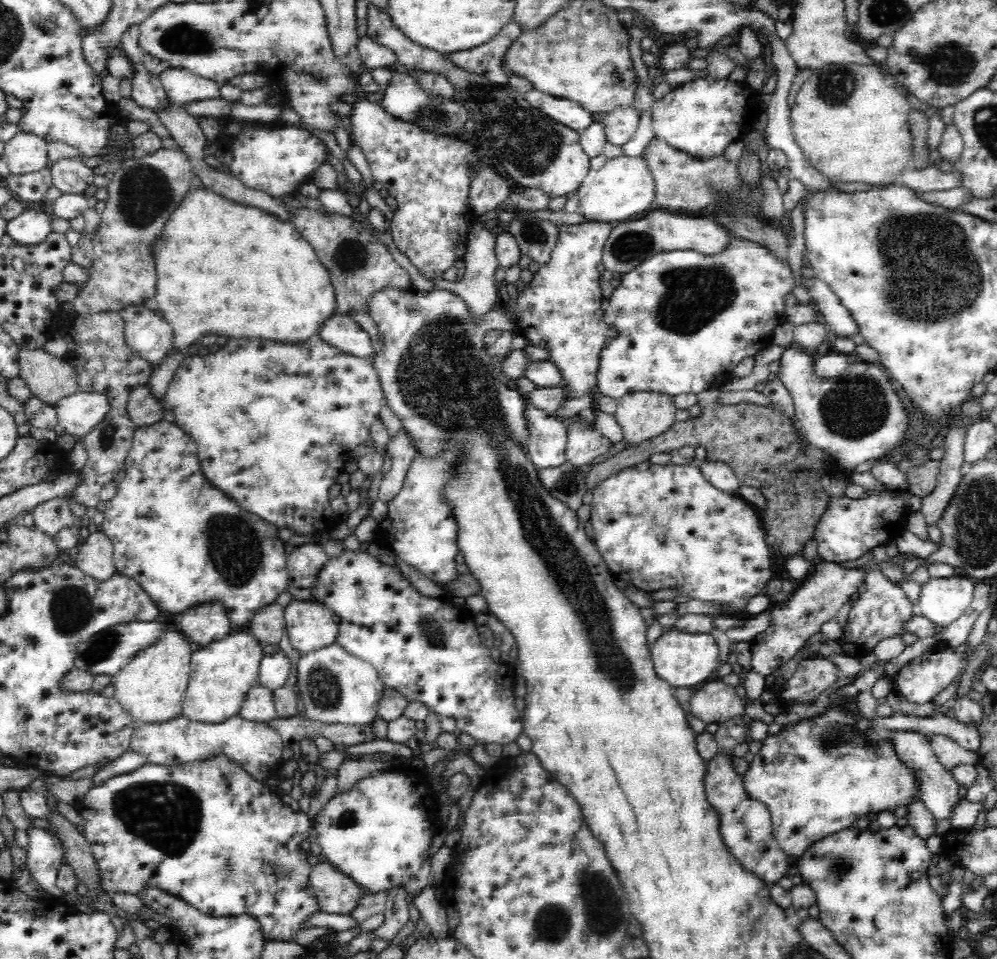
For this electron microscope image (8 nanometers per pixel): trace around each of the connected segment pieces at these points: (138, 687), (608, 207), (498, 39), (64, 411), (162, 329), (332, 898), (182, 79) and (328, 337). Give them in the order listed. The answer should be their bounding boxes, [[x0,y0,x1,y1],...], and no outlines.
[[112,626,195,725],[578,158,655,222],[449,20,522,84],[54,392,108,438],[118,304,173,366],[308,861,367,915],[159,67,221,105],[316,312,374,359]]

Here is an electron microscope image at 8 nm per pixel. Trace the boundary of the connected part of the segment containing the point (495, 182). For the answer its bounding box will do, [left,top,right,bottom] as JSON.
[470,166,512,216]

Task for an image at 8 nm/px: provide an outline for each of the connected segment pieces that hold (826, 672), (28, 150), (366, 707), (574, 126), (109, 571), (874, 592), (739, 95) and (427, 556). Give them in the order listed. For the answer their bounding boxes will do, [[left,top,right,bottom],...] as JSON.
[[783,657,840,704],[3,130,48,175],[293,641,383,725],[523,88,593,131],[75,532,117,581],[836,562,917,660],[651,80,763,162],[374,445,462,582]]

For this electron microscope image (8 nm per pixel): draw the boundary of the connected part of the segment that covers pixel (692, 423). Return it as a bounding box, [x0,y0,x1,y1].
[587,388,832,557]

